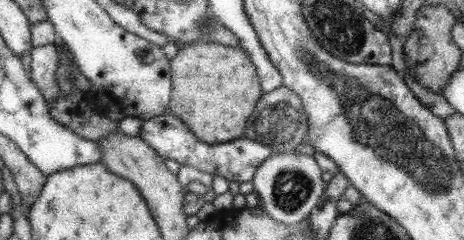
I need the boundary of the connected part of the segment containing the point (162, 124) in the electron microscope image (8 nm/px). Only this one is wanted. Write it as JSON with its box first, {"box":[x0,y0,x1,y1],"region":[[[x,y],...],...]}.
{"box":[137,112,279,183],"region":[[[169,112],[143,121],[140,124],[137,136],[152,147],[161,158],[170,158],[175,160],[177,164],[193,166],[193,168],[201,172],[207,172],[211,176],[222,176],[228,182],[230,180],[236,180],[238,183],[251,181],[254,170],[260,165],[260,162],[273,153],[279,153],[271,150],[268,146],[244,137],[221,144],[204,144],[186,126],[183,126],[178,118],[175,118]]]}

